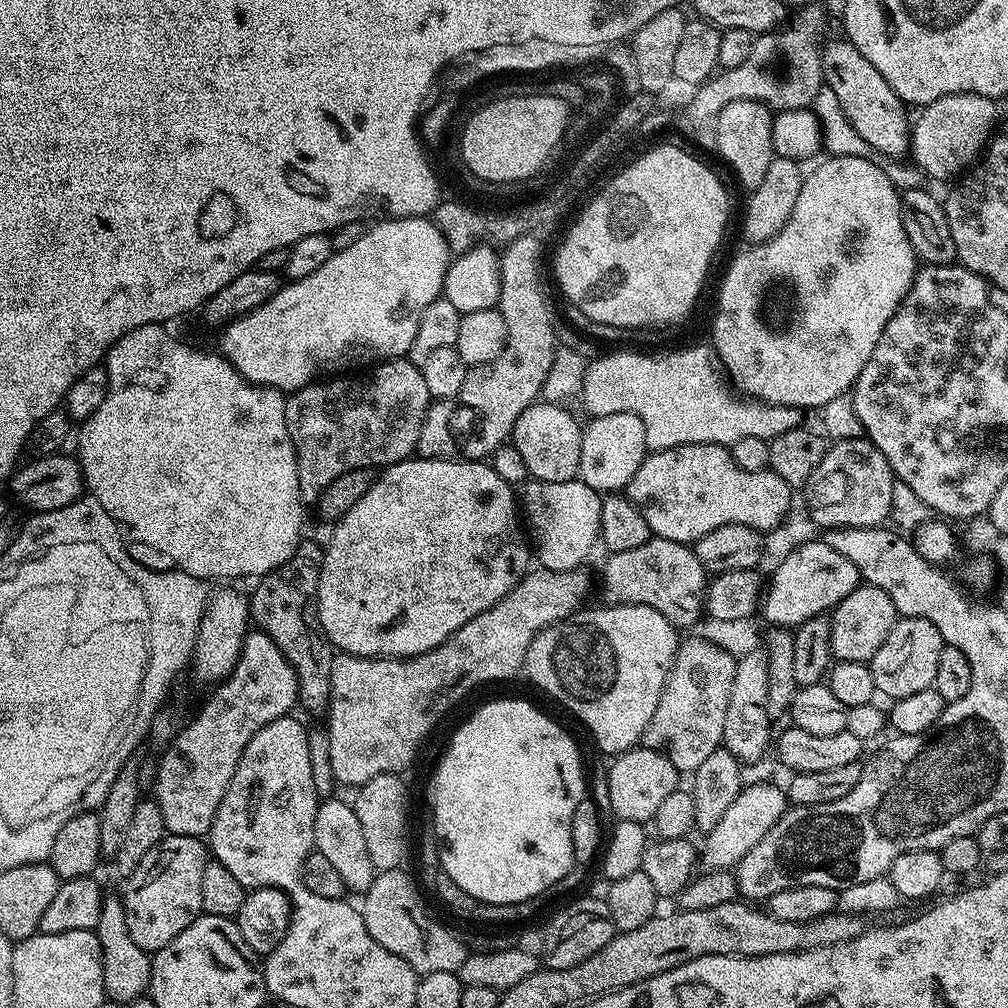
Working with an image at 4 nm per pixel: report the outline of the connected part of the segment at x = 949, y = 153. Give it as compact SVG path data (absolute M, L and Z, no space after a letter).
M950 94L923 105L911 121L910 156L925 177L948 180L967 173L981 159L997 127L997 101L978 94Z

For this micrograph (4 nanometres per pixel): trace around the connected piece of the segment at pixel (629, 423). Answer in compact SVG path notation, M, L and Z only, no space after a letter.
M629 412L593 417L588 423L582 430L579 479L599 494L617 493L627 487L648 455L646 428L637 415Z

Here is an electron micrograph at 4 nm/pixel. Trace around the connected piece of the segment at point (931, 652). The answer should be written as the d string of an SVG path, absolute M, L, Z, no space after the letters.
M920 616L897 619L886 642L878 646L870 661L876 690L892 695L897 701L910 694L918 694L918 690L931 688L944 645L942 634L938 634L938 626L934 626L934 622L926 622Z

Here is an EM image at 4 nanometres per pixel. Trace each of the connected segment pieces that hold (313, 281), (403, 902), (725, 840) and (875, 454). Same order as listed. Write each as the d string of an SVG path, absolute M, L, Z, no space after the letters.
M407 216L401 220L385 218L365 227L362 238L358 238L354 246L346 246L341 252L333 251L331 258L314 270L314 274L285 283L270 302L223 325L219 351L251 384L277 388L285 394L297 392L321 374L344 374L347 368L360 370L377 362L407 357L414 334L418 334L422 310L426 310L430 302L441 299L444 280L450 274L448 256L446 238L431 219L423 216Z
M391 868L388 872L377 872L362 900L366 930L370 930L370 938L374 938L378 946L386 946L390 954L398 954L398 958L402 958L402 962L409 964L417 974L438 970L459 973L462 962L470 955L469 949L464 949L463 942L424 909L415 882L404 870Z
M774 783L744 784L741 787L738 798L734 798L734 802L726 809L718 826L714 826L714 830L710 830L703 837L702 864L703 867L705 864L705 869L735 869L740 860L746 858L746 854L750 854L750 850L754 850L754 846L762 842L762 838L766 838L770 826L774 826L774 822L778 822L778 818L782 818L782 814L788 811L790 805L785 789Z
M838 440L825 451L822 462L818 462L818 470L810 474L804 485L802 495L808 503L809 518L820 530L875 528L892 515L891 495L895 481L890 464L871 440Z

